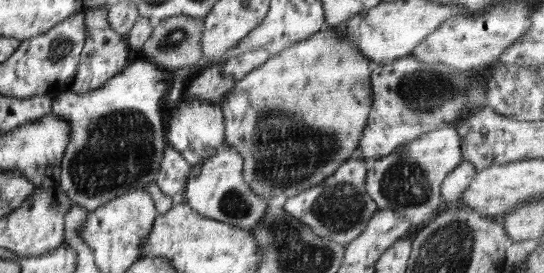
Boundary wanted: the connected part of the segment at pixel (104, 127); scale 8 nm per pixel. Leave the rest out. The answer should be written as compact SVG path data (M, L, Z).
M136 57L129 61L121 72L95 90L75 94L65 87L52 98L51 112L66 120L72 130L60 160L57 183L71 203L92 211L114 198L123 196L126 192L146 189L147 185L154 181L164 148L167 146L164 133L168 108L164 105L164 98L171 82L169 71L146 59Z

